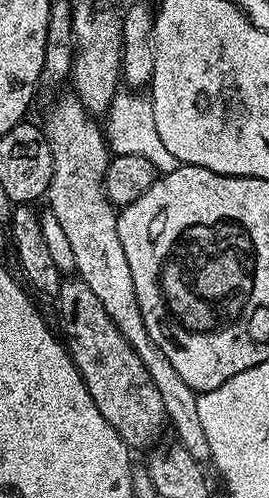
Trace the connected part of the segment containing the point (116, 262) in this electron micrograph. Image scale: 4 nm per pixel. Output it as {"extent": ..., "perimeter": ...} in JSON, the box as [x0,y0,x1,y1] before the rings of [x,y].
{"extent":[43,92,208,459],"perimeter":[[[72,92],[66,94],[66,98],[59,99],[50,108],[49,115],[46,116],[45,122],[43,121],[45,139],[49,141],[51,160],[53,161],[51,184],[47,195],[48,213],[59,219],[59,225],[63,227],[63,233],[71,243],[71,252],[75,255],[76,277],[81,278],[83,284],[87,284],[87,288],[91,288],[91,292],[95,292],[95,296],[99,296],[107,316],[111,316],[111,320],[119,328],[119,332],[123,332],[123,336],[131,344],[131,348],[135,348],[139,360],[143,360],[143,368],[147,368],[151,380],[155,380],[155,388],[159,388],[159,396],[163,396],[163,408],[168,425],[177,433],[174,434],[176,441],[180,442],[183,448],[187,448],[187,452],[191,452],[193,458],[208,459],[207,436],[203,432],[202,422],[199,421],[198,393],[183,381],[183,376],[179,376],[179,372],[175,372],[175,368],[167,360],[167,356],[163,356],[163,352],[159,352],[155,340],[151,340],[151,336],[147,332],[147,324],[143,324],[143,312],[139,312],[139,300],[135,300],[135,284],[131,281],[131,267],[127,264],[127,252],[123,252],[123,243],[119,241],[119,232],[117,231],[119,210],[105,191],[105,173],[111,157],[106,135],[100,125],[97,124],[97,127],[93,123],[96,122],[94,115],[83,108],[83,104],[76,94]]]}

